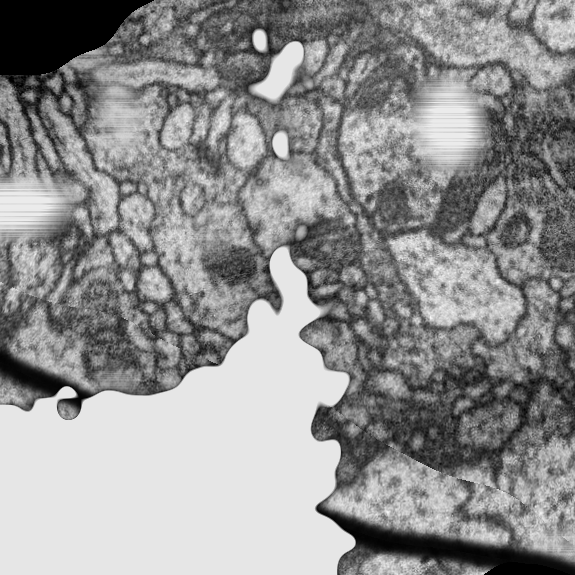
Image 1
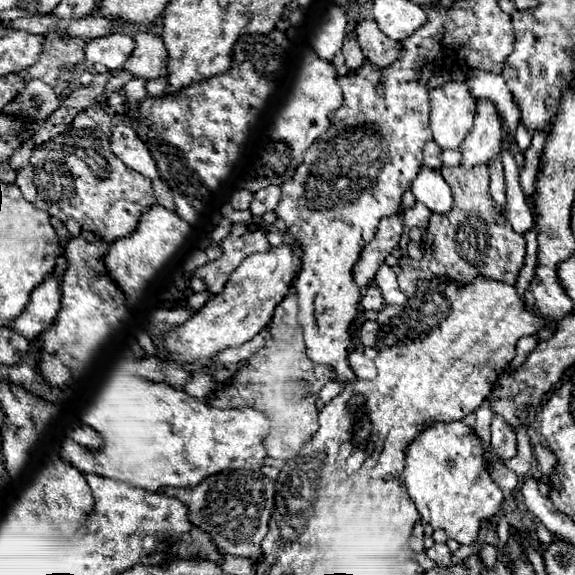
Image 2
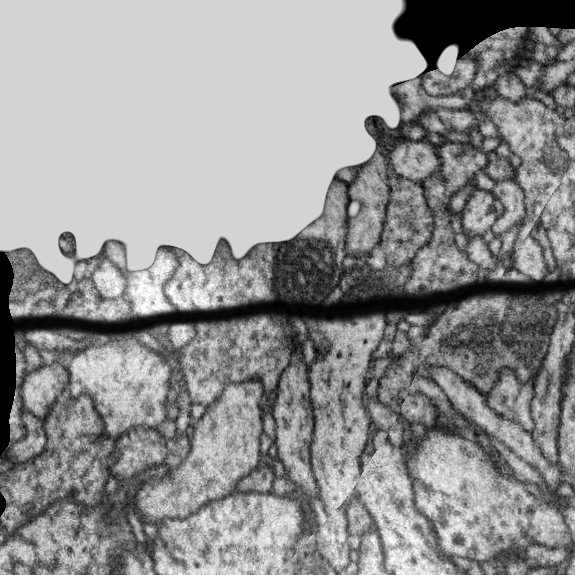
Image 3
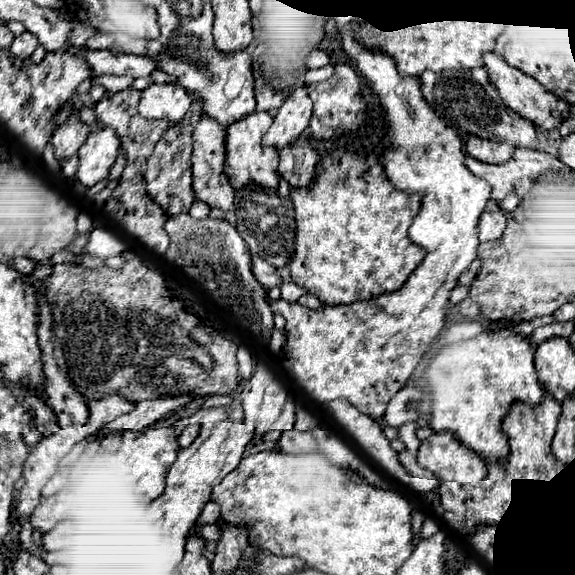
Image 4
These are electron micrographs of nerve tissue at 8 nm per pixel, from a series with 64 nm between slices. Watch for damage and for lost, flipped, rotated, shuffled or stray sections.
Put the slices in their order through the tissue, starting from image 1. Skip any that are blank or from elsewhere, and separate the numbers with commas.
1, 2, 3, 4

